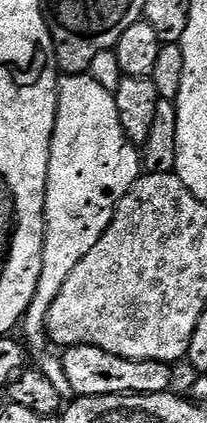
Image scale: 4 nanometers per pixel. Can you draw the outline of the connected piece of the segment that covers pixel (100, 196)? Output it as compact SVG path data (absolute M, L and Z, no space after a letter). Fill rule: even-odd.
M86 73L84 75L65 75L57 85L57 116L55 117L55 129L53 130L53 140L51 141L51 157L49 158L49 168L47 169L47 189L45 190L45 248L43 249L43 269L39 273L39 285L35 289L35 297L31 301L31 305L25 311L23 320L23 328L25 327L24 342L30 348L33 347L37 351L41 351L47 347L47 313L51 309L51 305L55 305L55 299L59 297L59 289L63 289L63 284L67 282L67 277L71 277L71 273L75 269L75 265L79 265L79 261L83 261L83 257L87 257L87 253L91 253L91 249L95 249L95 245L99 245L99 241L103 237L103 233L107 229L107 225L111 225L115 209L119 205L119 201L127 192L135 185L135 181L140 179L143 174L141 166L141 156L138 148L123 133L123 125L119 125L119 109L115 105L115 97L112 91L103 89L103 85L99 85L99 81L95 81L92 75Z

